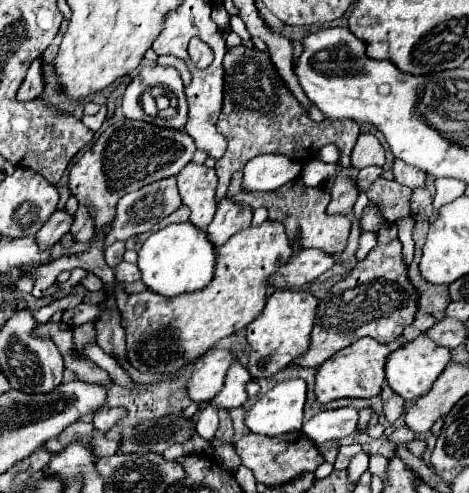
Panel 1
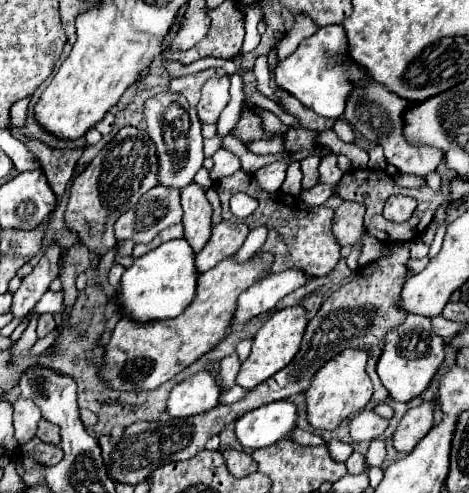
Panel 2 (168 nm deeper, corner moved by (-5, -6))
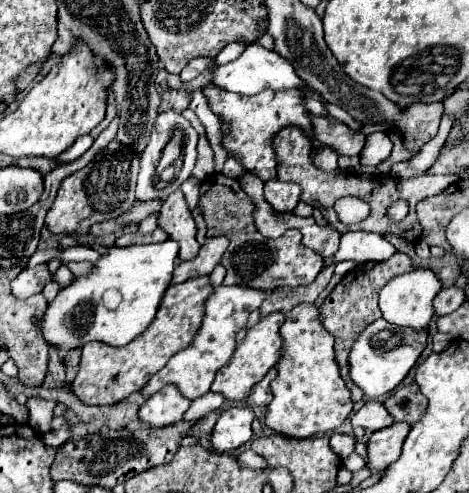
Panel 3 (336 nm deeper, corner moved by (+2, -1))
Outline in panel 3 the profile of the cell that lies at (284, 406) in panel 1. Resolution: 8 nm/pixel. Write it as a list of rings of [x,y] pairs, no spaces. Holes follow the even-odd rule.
[[[230,407],[222,411],[210,435],[210,451],[222,455],[248,443],[252,439],[252,421],[254,413],[248,407]]]

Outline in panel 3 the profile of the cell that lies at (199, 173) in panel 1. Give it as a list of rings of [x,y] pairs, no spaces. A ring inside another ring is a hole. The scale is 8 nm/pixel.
[[[174,191],[160,209],[158,215],[158,227],[168,235],[168,239],[176,241],[180,245],[178,259],[190,261],[198,255],[198,241],[196,241],[196,227],[192,213],[186,207],[186,199],[182,191]]]

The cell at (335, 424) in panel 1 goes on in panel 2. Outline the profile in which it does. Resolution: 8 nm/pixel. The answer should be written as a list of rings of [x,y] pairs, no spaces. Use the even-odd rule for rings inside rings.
[[[361,410],[351,422],[349,422],[349,434],[353,438],[353,442],[363,442],[363,440],[373,440],[377,436],[381,436],[387,428],[387,420],[379,418],[375,412],[371,410]]]

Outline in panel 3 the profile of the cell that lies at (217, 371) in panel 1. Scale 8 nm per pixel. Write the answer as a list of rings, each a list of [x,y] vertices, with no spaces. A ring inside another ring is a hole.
[[[162,387],[156,395],[148,397],[140,405],[138,417],[150,427],[166,427],[182,421],[182,415],[190,407],[190,401],[176,391],[176,387]]]

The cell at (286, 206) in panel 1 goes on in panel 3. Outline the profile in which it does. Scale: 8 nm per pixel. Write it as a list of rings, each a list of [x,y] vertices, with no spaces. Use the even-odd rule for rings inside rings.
[[[210,175],[200,185],[200,209],[206,221],[206,237],[226,237],[230,241],[228,249],[222,255],[222,265],[226,269],[226,277],[222,285],[242,285],[254,287],[260,291],[272,291],[276,287],[298,287],[308,285],[316,279],[316,275],[324,267],[324,259],[320,255],[308,251],[302,245],[302,235],[298,229],[288,229],[280,239],[266,239],[258,233],[252,221],[254,205],[250,197],[242,191],[238,179],[230,179],[224,175]]]

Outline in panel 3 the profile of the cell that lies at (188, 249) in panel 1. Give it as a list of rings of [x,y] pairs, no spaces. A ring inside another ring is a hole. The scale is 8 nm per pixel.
[[[168,239],[154,245],[110,247],[94,269],[84,277],[74,277],[68,287],[62,287],[54,301],[48,303],[42,317],[34,317],[44,341],[58,351],[82,349],[90,341],[100,341],[112,347],[128,345],[154,319],[160,299],[170,285],[178,245]]]

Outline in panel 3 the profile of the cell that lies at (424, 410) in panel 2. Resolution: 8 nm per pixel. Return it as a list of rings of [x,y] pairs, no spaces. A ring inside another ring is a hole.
[[[394,423],[384,431],[376,431],[366,441],[366,469],[372,473],[384,471],[390,463],[400,457],[402,443],[410,431],[408,423]]]

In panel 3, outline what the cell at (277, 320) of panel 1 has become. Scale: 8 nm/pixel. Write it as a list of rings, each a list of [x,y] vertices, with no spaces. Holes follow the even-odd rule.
[[[274,311],[270,315],[266,315],[264,319],[260,319],[260,323],[256,323],[246,339],[236,347],[234,355],[230,357],[230,361],[216,373],[216,379],[210,387],[210,391],[224,395],[226,401],[246,401],[248,399],[248,391],[276,365],[276,359],[280,357],[280,325],[284,323],[284,315],[280,311]]]

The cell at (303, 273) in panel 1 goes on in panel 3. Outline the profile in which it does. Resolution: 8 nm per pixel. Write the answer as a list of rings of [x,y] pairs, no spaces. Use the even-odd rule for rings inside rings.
[[[224,285],[216,287],[214,293],[204,301],[204,321],[202,321],[200,329],[198,329],[198,333],[194,335],[194,341],[186,349],[176,353],[164,365],[164,369],[160,369],[140,389],[140,395],[146,399],[146,397],[154,395],[156,391],[160,391],[168,383],[176,385],[178,391],[190,401],[206,395],[210,391],[210,385],[212,385],[214,375],[218,373],[218,369],[224,367],[228,363],[228,359],[232,357],[232,353],[236,349],[238,331],[246,327],[248,315],[262,305],[264,297],[266,297],[266,293],[250,289],[250,287],[224,287]]]

